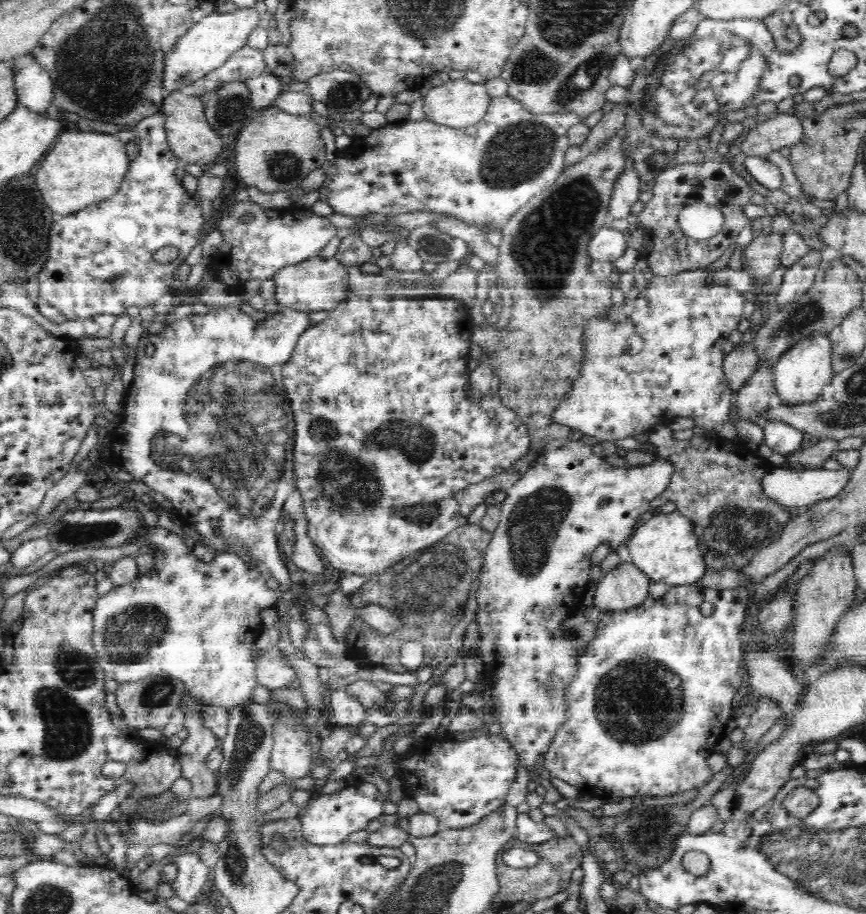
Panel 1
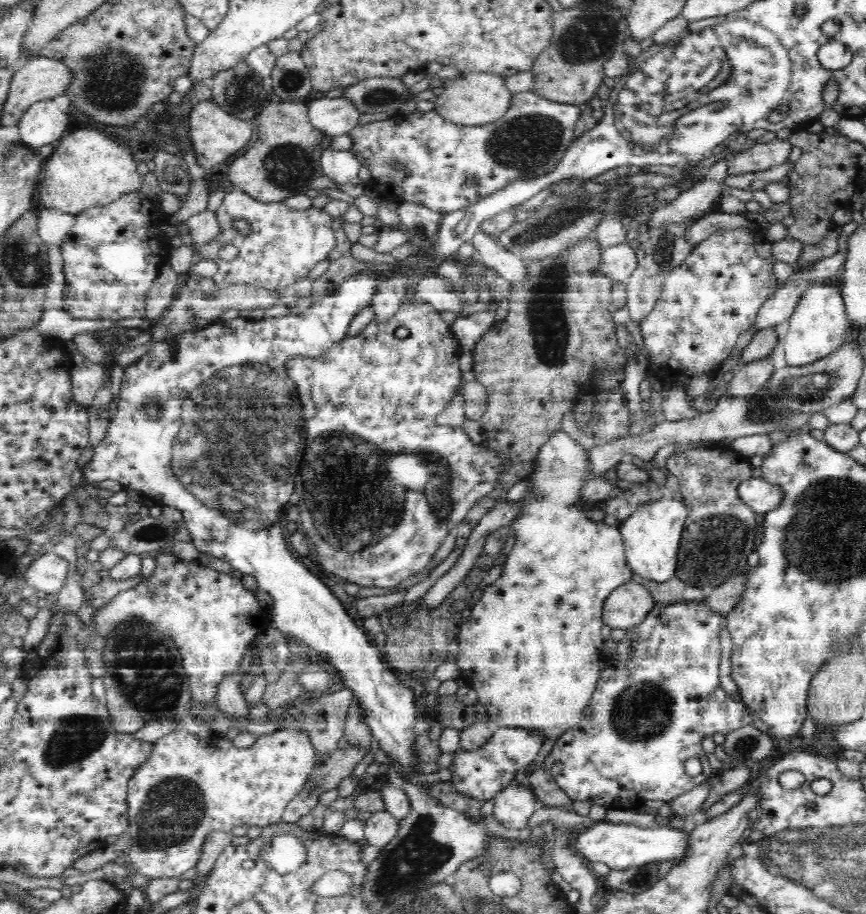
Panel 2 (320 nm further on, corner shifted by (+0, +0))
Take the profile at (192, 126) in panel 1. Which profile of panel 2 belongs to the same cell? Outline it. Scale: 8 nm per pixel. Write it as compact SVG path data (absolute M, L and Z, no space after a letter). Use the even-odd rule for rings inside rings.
M204 100L193 105L189 114L189 122L191 129L189 137L192 141L196 161L204 169L211 169L224 162L226 158L230 158L232 154L236 154L238 150L247 147L255 134L253 120L247 121L240 117L234 117L220 108L213 100Z

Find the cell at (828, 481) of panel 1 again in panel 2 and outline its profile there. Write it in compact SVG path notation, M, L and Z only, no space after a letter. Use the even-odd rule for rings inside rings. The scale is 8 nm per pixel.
M750 478L739 487L740 501L748 505L754 513L761 515L780 506L784 500L784 491L778 485L770 484L760 478Z

